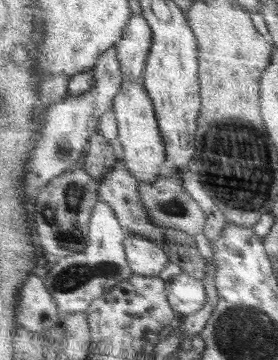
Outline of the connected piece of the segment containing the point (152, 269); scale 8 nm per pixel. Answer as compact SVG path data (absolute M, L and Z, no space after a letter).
M140 233L128 234L125 246L131 268L141 276L159 276L171 262L163 245Z

